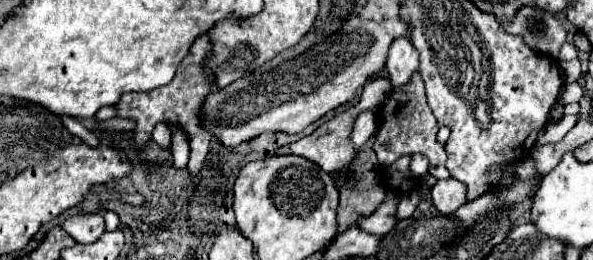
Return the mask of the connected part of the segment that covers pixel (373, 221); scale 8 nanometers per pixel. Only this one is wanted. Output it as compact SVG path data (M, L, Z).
M387 191L385 200L378 210L376 210L376 213L370 215L370 217L364 217L358 227L360 227L362 231L366 231L366 233L380 235L380 237L386 235L386 233L390 233L392 227L398 223L396 207L398 207L399 201L400 197L395 192Z

